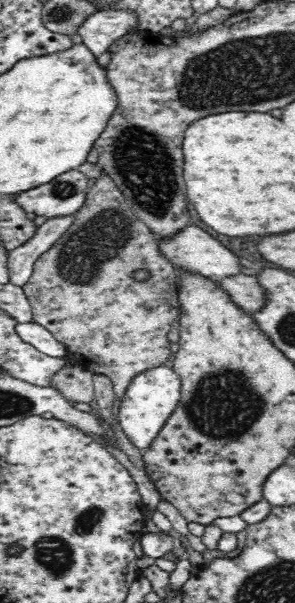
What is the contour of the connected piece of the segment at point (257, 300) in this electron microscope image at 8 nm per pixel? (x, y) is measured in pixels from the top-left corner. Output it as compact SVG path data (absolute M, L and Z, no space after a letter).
M238 272L236 275L228 275L228 277L214 280L216 286L224 291L229 299L244 312L259 309L264 303L262 288L259 287L254 276Z

